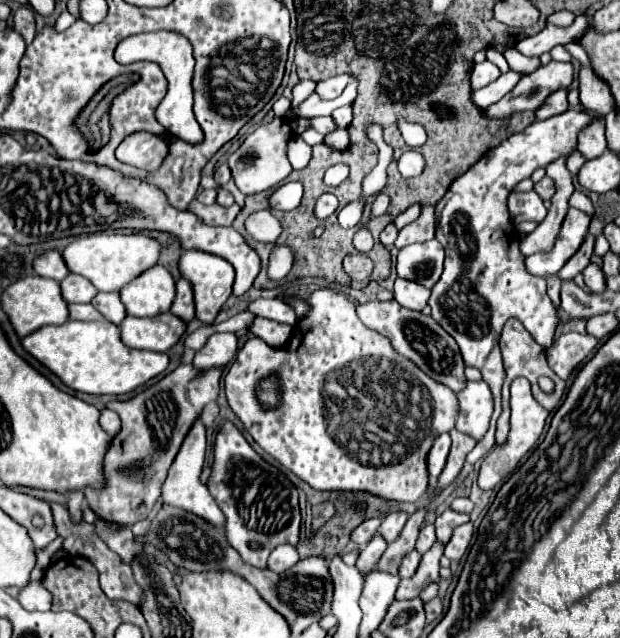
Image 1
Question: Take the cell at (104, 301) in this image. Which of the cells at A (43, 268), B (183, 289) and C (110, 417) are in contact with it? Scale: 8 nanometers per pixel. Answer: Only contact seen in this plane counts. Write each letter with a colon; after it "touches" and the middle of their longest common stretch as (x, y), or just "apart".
A: apart
B: apart
C: apart

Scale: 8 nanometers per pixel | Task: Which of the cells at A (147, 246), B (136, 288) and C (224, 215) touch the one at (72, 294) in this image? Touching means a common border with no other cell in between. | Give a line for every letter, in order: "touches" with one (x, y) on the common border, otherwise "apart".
A: touches (86, 279)
B: apart
C: apart

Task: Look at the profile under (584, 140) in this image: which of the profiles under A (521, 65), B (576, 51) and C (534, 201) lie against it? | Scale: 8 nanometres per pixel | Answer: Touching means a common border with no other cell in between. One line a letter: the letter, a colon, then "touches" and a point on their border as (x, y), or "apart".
A: apart
B: apart
C: apart

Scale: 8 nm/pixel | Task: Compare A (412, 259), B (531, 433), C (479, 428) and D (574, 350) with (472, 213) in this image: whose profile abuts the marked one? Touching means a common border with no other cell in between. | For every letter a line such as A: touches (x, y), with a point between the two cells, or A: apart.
A: touches (442, 270)
B: touches (488, 452)
C: touches (492, 404)
D: touches (552, 342)

